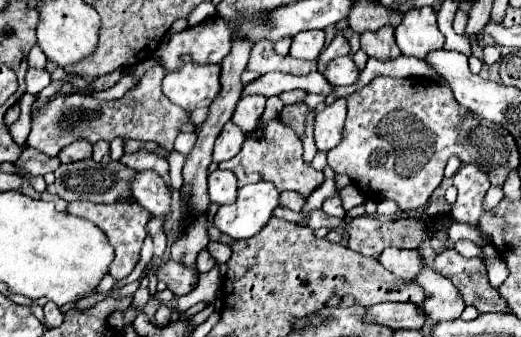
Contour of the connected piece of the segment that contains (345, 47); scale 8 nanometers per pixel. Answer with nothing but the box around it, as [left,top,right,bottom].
[318,32,350,74]

